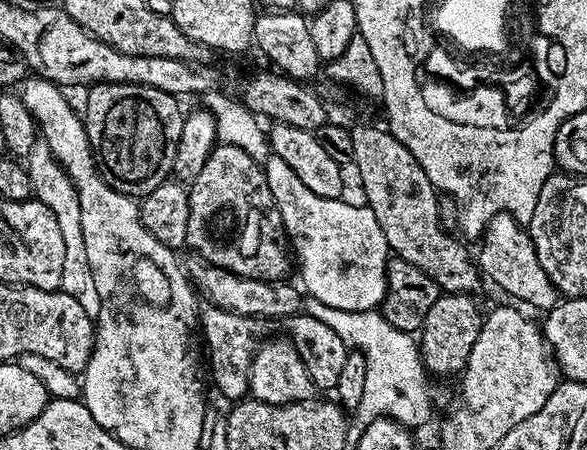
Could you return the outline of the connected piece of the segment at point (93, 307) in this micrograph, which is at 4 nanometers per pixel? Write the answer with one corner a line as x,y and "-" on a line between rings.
38,142
26,158
28,177
32,183
35,199
41,200
58,218
58,230
62,230
62,242
66,242
66,258
62,261
62,282
59,291
70,294
82,310
90,317
96,317
100,312
98,286
94,286
94,270
90,270
90,258
86,258
86,242
82,238
82,214
76,187
68,173
61,168
60,163
52,157
50,146

